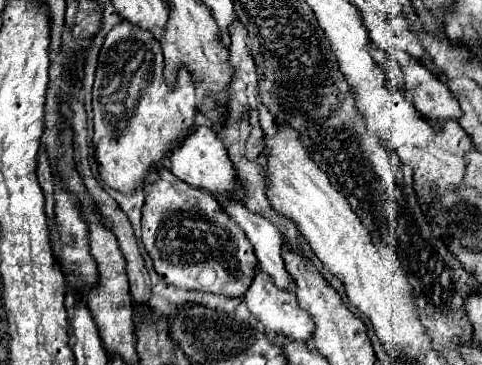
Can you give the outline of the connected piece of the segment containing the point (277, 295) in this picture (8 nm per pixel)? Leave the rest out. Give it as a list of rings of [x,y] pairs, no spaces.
[[[259,268],[255,270],[255,282],[251,282],[243,300],[249,306],[249,310],[265,324],[267,334],[281,332],[281,334],[289,336],[291,340],[309,340],[313,336],[315,324],[313,324],[311,316],[303,308],[299,308],[295,292],[275,290],[275,284],[271,284],[271,278],[267,278],[267,274],[263,274],[263,270],[259,270]]]

